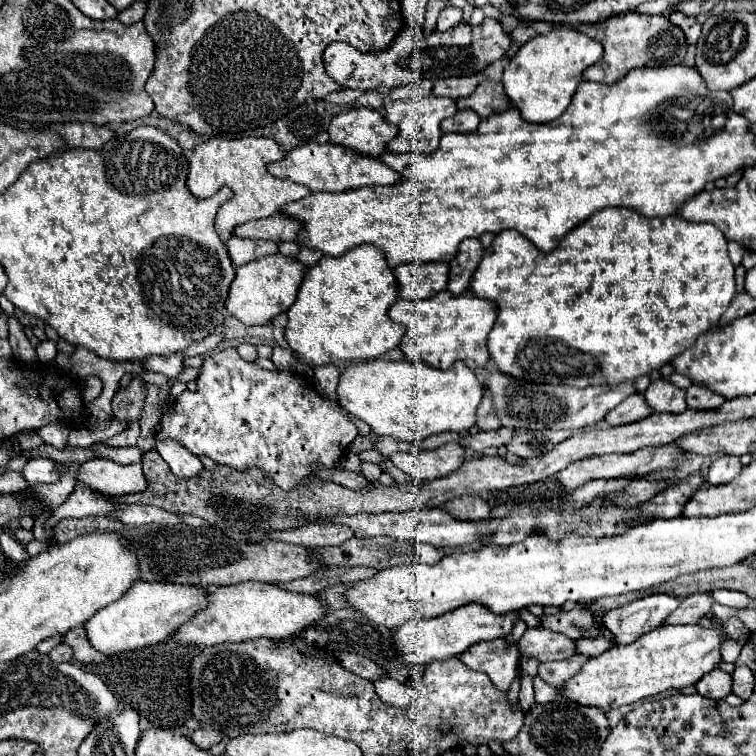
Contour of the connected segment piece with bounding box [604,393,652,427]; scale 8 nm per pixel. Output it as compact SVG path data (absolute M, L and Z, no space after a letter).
M630 395L626 397L616 409L612 409L612 413L608 413L608 417L604 417L604 421L612 427L618 425L628 425L634 421L640 421L644 417L648 417L652 411L646 407L646 401L642 395Z

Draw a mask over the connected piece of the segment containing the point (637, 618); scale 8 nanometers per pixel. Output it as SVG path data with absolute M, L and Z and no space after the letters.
M648 595L624 607L612 609L602 617L604 627L612 633L616 643L632 643L634 639L664 625L668 615L680 605L672 595Z

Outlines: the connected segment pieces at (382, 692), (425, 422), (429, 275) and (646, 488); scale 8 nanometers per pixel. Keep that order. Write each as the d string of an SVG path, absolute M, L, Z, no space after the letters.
M378 677L374 681L374 689L376 689L378 697L392 707L406 707L414 699L412 687L402 685L402 683L398 683L396 679L390 679L390 677Z
M372 359L350 363L342 369L338 401L348 413L366 421L376 435L388 435L396 441L410 443L444 431L466 433L476 423L482 391L482 383L462 361L456 361L448 371L442 371L412 359Z
M404 263L394 267L394 275L400 285L400 297L428 299L448 289L450 265L448 263Z
M634 479L634 483L628 487L628 491L624 495L614 497L616 503L620 505L640 505L648 499L652 499L656 495L656 489L664 489L668 485L668 481L648 481L648 479Z

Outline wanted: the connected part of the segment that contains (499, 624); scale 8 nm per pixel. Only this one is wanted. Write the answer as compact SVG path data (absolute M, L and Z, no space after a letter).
M470 603L460 609L454 609L452 613L444 613L434 619L424 619L416 617L412 621L406 621L400 629L394 633L396 649L400 649L404 661L412 665L426 665L432 659L448 659L448 657L458 657L464 653L470 645L480 643L480 641L494 641L506 637L516 623L518 615L498 615L490 609L486 609L480 603Z

